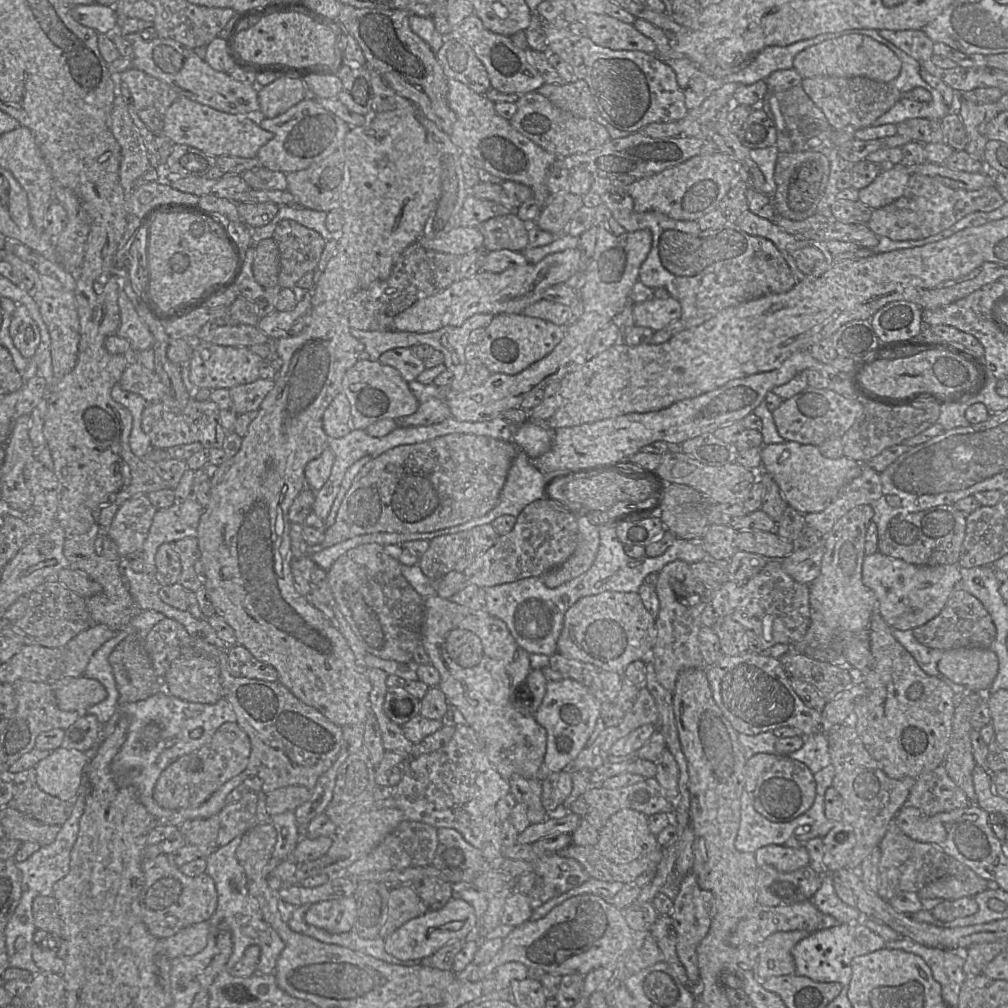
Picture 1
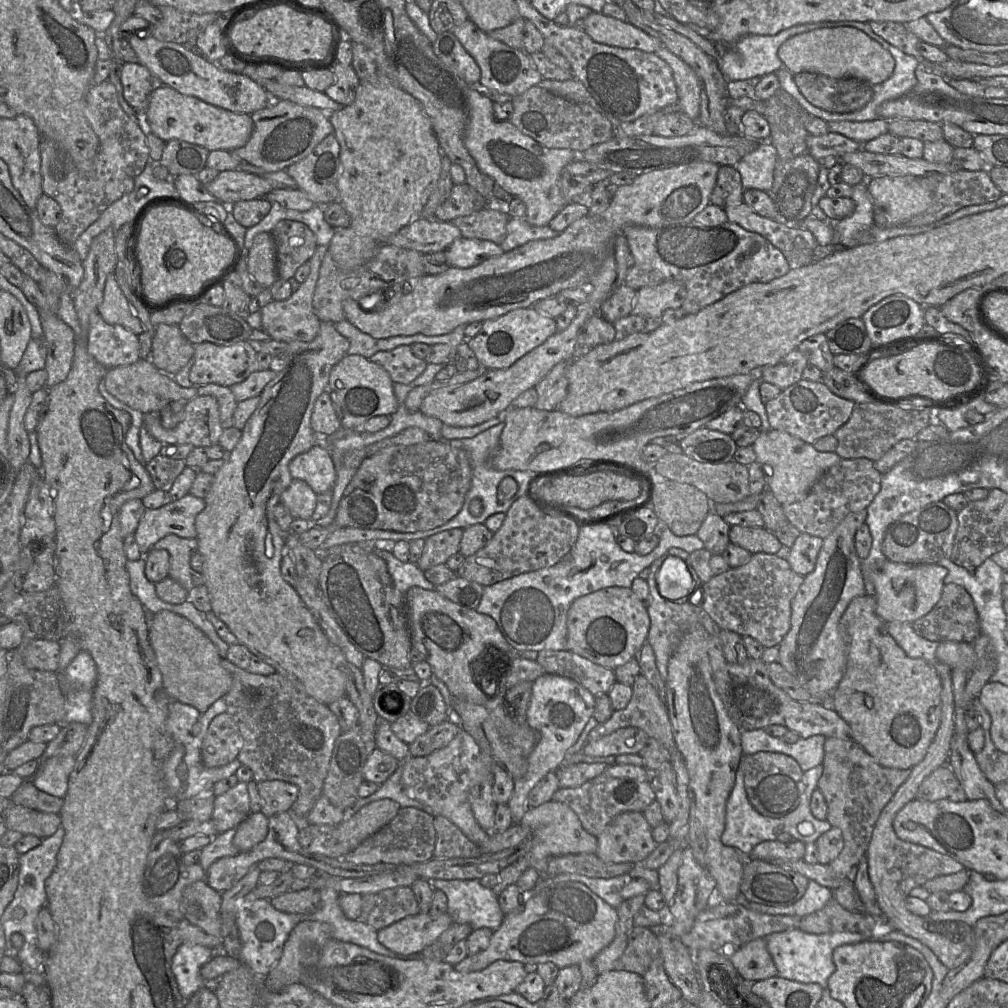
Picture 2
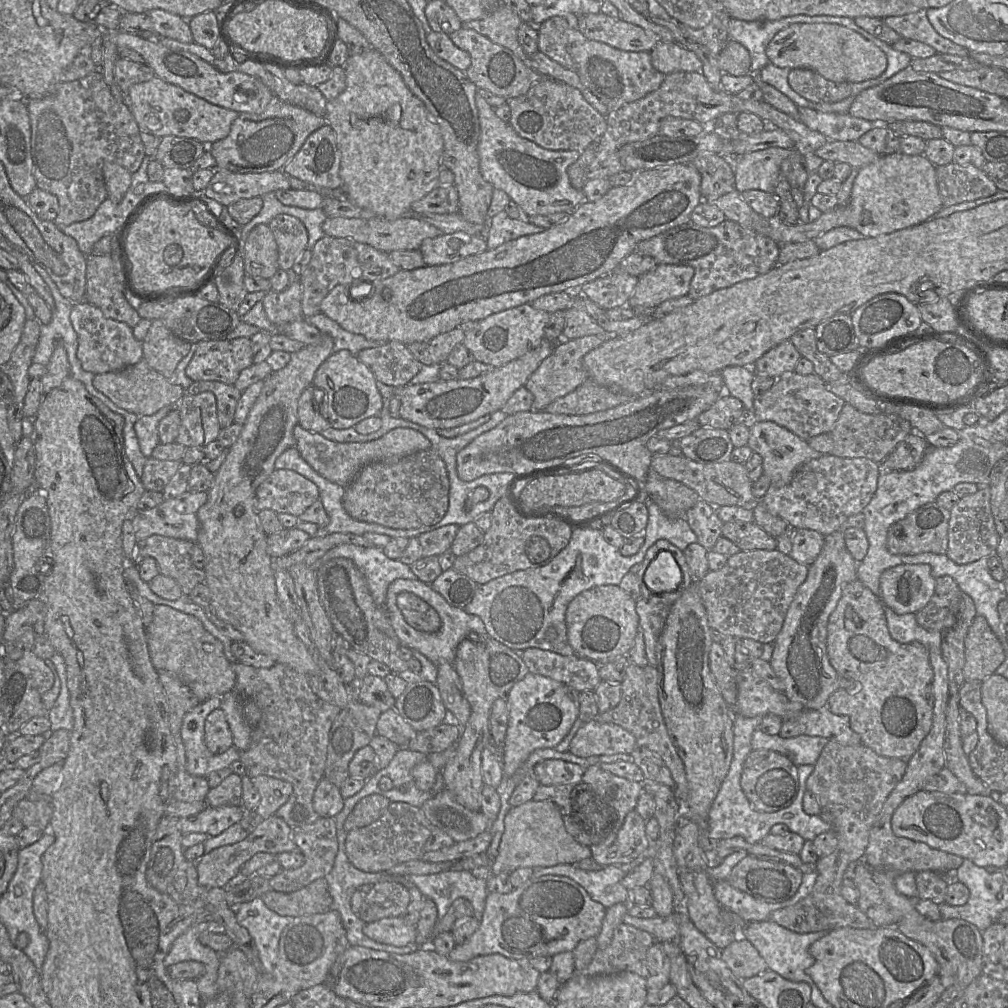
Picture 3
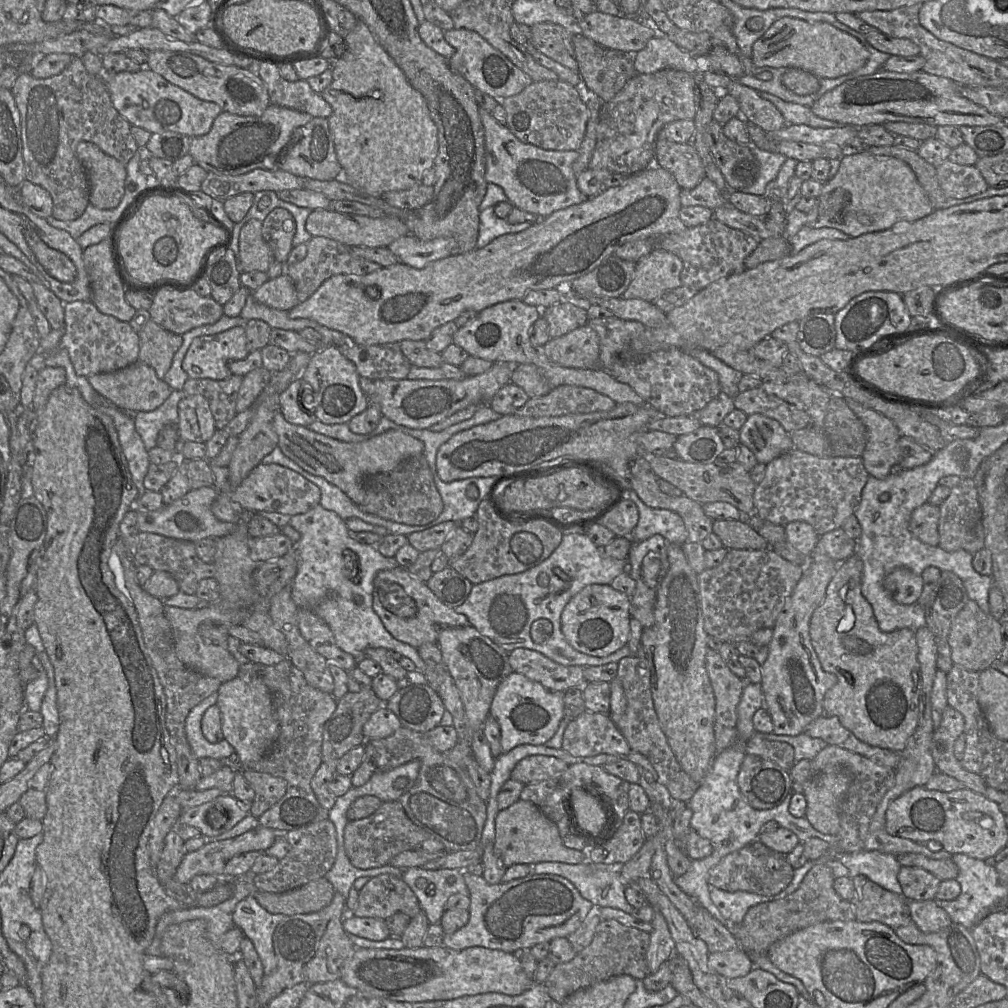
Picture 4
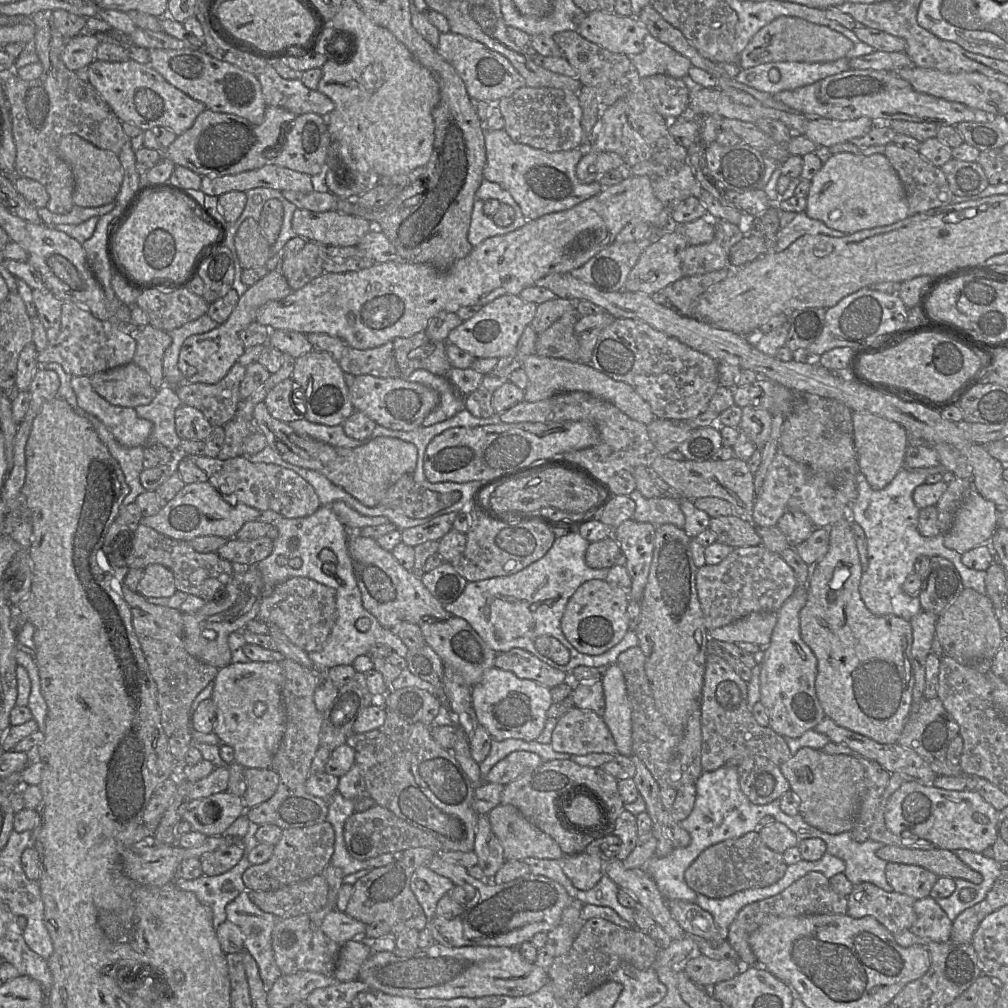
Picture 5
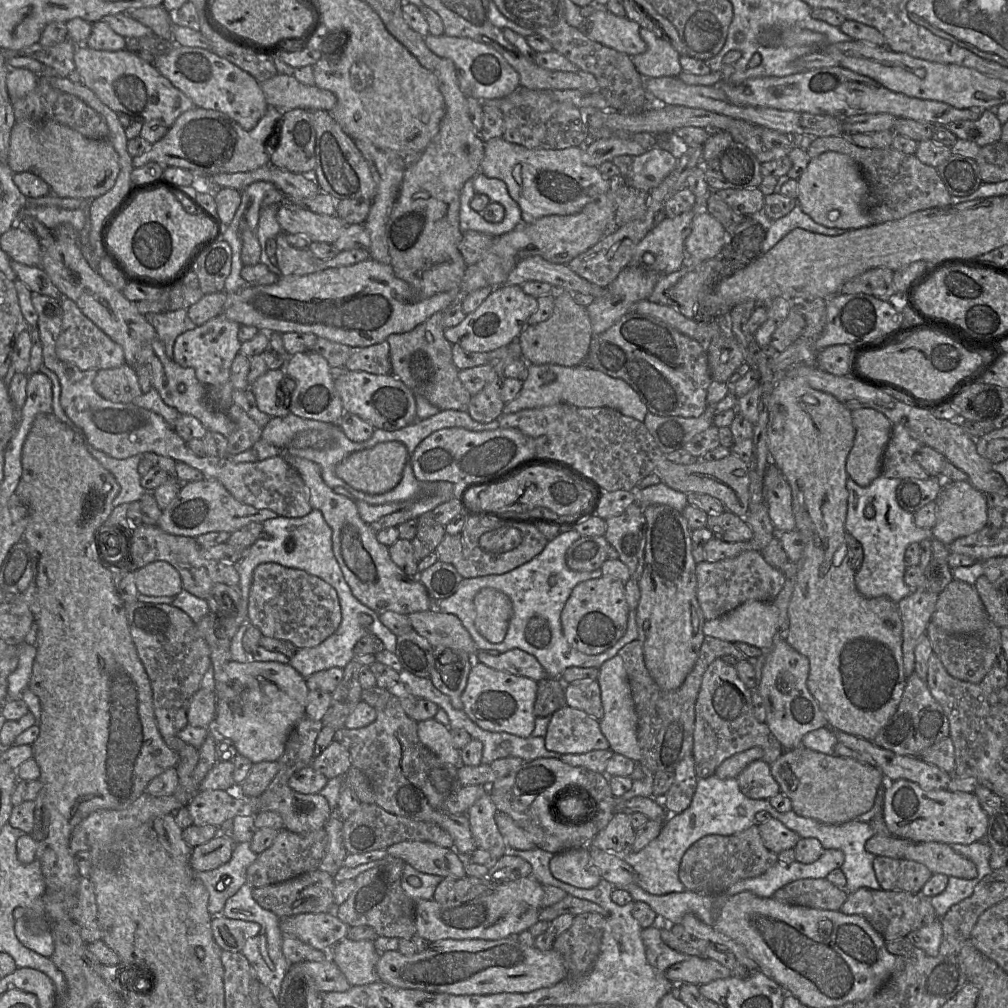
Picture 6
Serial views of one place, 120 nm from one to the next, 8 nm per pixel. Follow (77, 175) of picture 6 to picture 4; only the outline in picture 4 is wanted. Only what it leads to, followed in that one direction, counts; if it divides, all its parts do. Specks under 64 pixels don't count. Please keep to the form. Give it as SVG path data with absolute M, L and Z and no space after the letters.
M88 141L78 143L76 155L89 181L89 204L98 209L117 207L124 194L126 164L104 153L96 144Z

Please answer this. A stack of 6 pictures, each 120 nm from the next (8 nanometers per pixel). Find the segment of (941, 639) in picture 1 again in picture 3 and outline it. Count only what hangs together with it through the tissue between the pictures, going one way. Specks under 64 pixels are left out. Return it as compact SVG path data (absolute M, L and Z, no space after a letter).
M949 576L935 579L935 590L929 602L915 613L917 623L931 632L943 633L956 622L961 590Z

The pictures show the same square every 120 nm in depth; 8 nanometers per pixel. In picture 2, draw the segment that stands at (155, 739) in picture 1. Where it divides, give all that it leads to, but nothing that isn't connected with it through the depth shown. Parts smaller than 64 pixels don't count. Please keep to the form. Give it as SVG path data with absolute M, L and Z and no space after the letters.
M223 698L215 701L203 713L190 705L178 701L170 701L165 729L172 739L173 749L163 766L163 777L169 802L196 796L213 795L214 785L218 781L234 775L242 765L237 759L217 768L207 768L202 763L202 742L208 726L215 716L224 712L226 712L226 704Z

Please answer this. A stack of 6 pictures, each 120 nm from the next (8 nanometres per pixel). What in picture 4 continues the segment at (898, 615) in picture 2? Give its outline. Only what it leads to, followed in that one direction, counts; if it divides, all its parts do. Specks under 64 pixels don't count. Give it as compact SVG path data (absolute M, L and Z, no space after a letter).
M906 567L894 569L884 578L883 585L893 599L903 605L917 603L923 591L921 575Z

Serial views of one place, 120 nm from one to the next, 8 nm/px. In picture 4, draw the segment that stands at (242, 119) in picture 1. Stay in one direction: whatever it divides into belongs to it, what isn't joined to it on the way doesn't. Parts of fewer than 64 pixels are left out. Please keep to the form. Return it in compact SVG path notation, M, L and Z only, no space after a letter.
M142 67L137 72L118 72L112 75L102 73L99 77L106 84L119 114L131 125L152 134L170 131L190 137L203 136L210 131L215 118L222 112L218 104L195 97L148 67Z

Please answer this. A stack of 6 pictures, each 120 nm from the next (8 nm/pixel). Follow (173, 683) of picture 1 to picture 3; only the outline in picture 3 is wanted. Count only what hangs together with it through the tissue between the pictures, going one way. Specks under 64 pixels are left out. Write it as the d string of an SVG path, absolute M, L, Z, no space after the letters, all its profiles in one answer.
M154 605L151 623L146 628L146 640L151 662L158 671L166 671L176 676L190 688L200 702L214 696L222 696L234 689L235 673L225 657L222 643L211 635L202 623L190 614L178 611L168 605Z

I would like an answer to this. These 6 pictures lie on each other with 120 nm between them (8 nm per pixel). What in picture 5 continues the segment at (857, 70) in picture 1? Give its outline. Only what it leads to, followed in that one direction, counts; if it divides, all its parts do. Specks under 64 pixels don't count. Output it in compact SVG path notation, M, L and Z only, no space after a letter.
M780 16L761 28L739 54L742 69L770 62L834 62L844 58L853 48L853 43L841 33L802 18Z

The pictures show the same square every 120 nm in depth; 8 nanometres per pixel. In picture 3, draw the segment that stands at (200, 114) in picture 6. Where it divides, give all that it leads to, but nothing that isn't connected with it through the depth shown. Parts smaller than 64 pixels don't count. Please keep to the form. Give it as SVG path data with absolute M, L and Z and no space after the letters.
M274 100L262 113L240 113L233 121L229 134L207 146L216 160L216 169L234 173L261 173L282 170L300 150L310 134L326 124L324 117Z

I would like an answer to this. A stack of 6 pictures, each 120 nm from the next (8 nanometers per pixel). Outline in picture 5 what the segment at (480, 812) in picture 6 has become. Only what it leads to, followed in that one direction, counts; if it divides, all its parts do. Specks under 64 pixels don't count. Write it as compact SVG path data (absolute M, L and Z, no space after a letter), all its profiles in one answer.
M488 815L478 817L474 852L487 880L490 880L505 862L502 845L492 831Z

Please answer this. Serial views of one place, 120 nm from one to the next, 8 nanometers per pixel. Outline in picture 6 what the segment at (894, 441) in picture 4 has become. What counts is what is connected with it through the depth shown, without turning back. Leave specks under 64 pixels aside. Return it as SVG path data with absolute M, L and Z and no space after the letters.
M872 408L853 410L851 418L855 438L846 460L846 472L854 482L866 487L881 475L882 457L893 424L885 415Z

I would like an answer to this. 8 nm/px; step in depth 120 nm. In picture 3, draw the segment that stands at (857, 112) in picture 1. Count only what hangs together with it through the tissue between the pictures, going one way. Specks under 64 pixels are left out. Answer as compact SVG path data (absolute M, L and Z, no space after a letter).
M791 69L790 87L811 102L834 103L852 96L853 83L834 83L812 69Z

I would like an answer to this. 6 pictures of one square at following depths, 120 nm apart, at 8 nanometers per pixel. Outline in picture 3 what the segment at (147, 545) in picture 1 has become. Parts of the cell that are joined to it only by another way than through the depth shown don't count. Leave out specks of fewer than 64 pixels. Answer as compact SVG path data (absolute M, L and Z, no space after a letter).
M186 491L160 505L147 510L135 510L130 516L137 542L151 535L161 535L174 539L196 542L199 532L197 512L208 500L208 492Z

